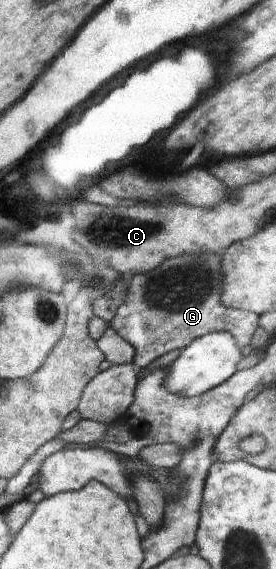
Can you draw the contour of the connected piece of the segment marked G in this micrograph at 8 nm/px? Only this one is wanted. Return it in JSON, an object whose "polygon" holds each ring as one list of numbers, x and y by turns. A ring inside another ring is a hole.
{"polygon":[[197,252,195,256,171,258,163,268,158,266,154,271,133,276,109,326,135,348,132,363,137,368,143,370,172,350,185,349,196,339,216,331,233,334,241,348,247,347,257,332,257,315,227,309,222,304,224,273,221,264,219,254]]}

